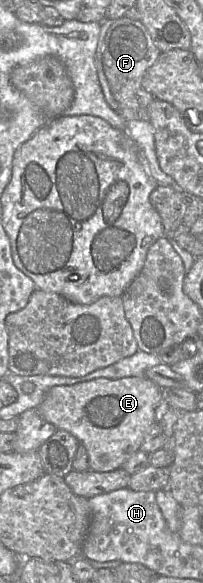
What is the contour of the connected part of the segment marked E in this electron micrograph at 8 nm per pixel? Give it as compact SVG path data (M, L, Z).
M145 376L97 378L52 387L36 409L45 421L78 439L88 453L90 470L111 472L140 450L146 434L156 422L156 409L162 401L163 390Z

